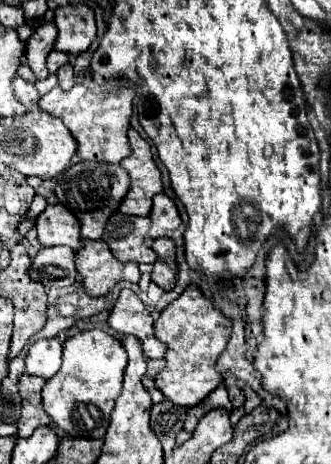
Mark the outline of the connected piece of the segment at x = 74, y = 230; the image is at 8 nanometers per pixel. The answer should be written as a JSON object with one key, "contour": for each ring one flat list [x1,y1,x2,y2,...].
{"contour":[[46,205,46,209,38,215,36,219,36,231,38,231,38,241,44,247,54,247,54,245,66,245,74,251,82,247,80,239,80,223,70,209,64,205]]}

